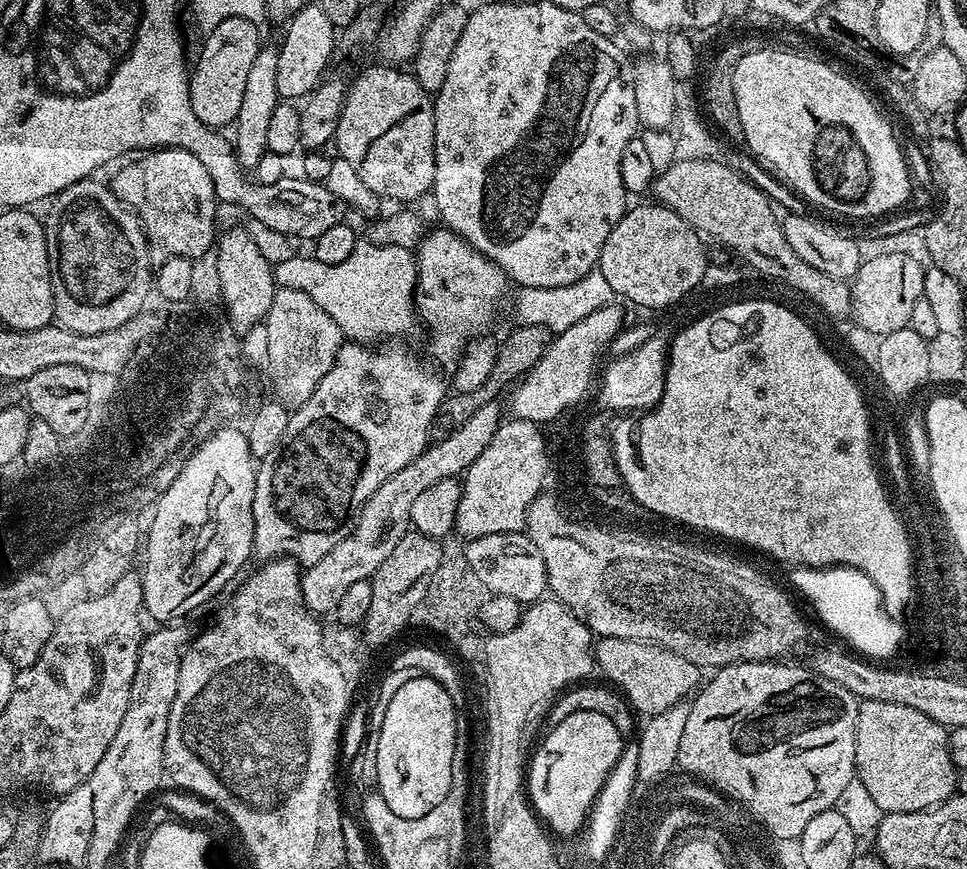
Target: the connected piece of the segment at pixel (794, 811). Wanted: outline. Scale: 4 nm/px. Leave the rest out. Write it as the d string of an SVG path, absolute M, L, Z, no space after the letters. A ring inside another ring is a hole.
M741 660L738 664L728 664L724 668L715 669L711 673L712 681L709 684L707 681L695 693L694 699L691 701L689 718L682 733L682 740L678 745L676 764L680 770L696 776L698 781L711 786L727 797L729 801L739 805L769 837L775 838L777 836L780 840L796 842L799 841L802 830L806 830L810 818L814 818L814 814L822 814L835 809L846 782L850 782L856 776L856 727L858 726L860 700L844 686L832 682L829 678L820 677L808 666L799 668L796 664L780 663L784 662Z

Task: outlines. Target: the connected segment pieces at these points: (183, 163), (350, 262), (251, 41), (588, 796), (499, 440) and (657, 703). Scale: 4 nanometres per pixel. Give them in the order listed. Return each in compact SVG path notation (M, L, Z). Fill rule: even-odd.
M185 148L148 150L128 162L113 174L110 187L142 222L153 265L159 266L175 256L196 262L199 256L211 253L218 240L215 224L218 201L206 166Z
M360 242L357 243L354 254L346 258L346 262L327 264L318 262L311 255L293 254L288 261L275 265L274 271L279 287L293 288L308 294L338 324L349 341L380 342L385 337L400 338L398 336L411 326L412 316L414 320L416 257L409 249Z
M226 18L203 37L204 45L196 56L196 64L194 60L190 68L188 89L190 106L194 106L194 114L198 114L207 128L224 130L227 124L228 127L235 125L238 110L242 107L250 65L254 63L254 58L258 58L262 47L260 30L260 24L246 18Z
M575 712L560 724L551 725L548 737L539 741L538 747L531 753L530 763L526 768L526 793L531 807L541 821L557 836L572 836L585 827L589 813L597 801L604 784L612 775L612 770L619 762L626 745L625 737L618 734L614 722L606 714L597 712Z
M505 419L494 438L490 438L486 450L474 458L462 477L464 497L458 502L455 531L468 540L486 534L521 531L528 518L528 508L545 487L540 476L546 476L543 473L546 453L541 425L529 420Z
M601 636L594 644L594 664L609 680L605 681L619 689L637 713L645 712L648 718L691 697L702 684L702 669L694 666L694 662L674 654L674 650L666 650L666 646L645 640Z

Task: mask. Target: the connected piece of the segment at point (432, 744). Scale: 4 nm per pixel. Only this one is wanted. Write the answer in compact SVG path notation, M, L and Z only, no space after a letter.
M418 675L412 681L402 686L394 698L390 700L390 706L385 710L385 717L382 721L381 732L374 742L376 755L374 759L374 784L394 814L402 818L422 818L422 814L430 814L442 798L450 790L450 778L454 758L458 754L456 748L456 708L457 701L453 700L436 680L429 676Z

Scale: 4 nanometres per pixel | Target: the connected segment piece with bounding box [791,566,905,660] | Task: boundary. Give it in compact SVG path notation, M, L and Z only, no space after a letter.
M796 566L791 569L792 584L812 603L820 620L832 632L850 642L851 649L872 660L886 660L894 655L905 636L903 628L896 627L884 609L878 586L853 568L805 568Z

